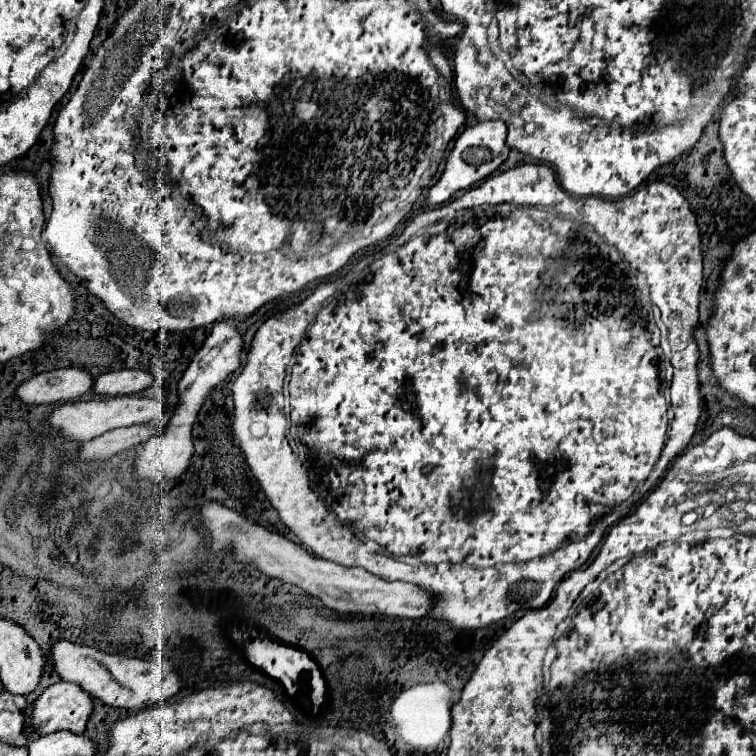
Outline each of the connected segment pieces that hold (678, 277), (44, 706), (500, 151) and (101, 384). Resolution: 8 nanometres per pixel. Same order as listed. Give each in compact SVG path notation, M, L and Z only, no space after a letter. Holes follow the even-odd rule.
M541 163L522 164L513 167L513 169L509 169L509 171L505 171L505 173L501 173L501 175L495 175L495 177L485 179L485 183L481 183L479 187L467 189L467 191L464 191L463 194L456 197L453 201L441 207L423 211L421 215L417 215L417 217L413 217L411 221L407 222L403 233L394 237L389 246L385 247L385 251L377 253L377 257L385 257L385 259L383 259L385 265L375 265L375 261L371 261L371 265L369 265L367 257L363 257L363 259L361 259L357 265L353 265L345 275L337 277L337 279L335 279L335 285L333 285L333 283L321 283L321 285L317 285L317 289L315 289L305 301L301 301L301 303L297 303L297 305L291 305L291 307L287 307L285 311L275 313L277 317L271 315L271 317L257 329L255 339L253 339L253 345L251 345L251 351L249 351L249 355L247 355L247 361L245 361L245 365L243 365L241 373L239 373L239 377L237 377L235 383L233 383L233 401L235 401L233 431L235 431L235 435L239 437L241 449L243 449L245 457L247 457L247 465L251 467L253 475L255 475L257 481L261 483L261 487L263 487L265 495L269 497L271 505L277 509L281 521L299 537L299 541L301 541L307 549L311 549L317 557L321 557L321 559L327 559L327 561L333 561L333 563L339 563L339 565L345 565L345 567L363 567L363 569L367 569L369 573L373 573L373 575L377 575L377 577L383 577L385 581L397 581L397 579L401 579L401 581L419 585L419 587L423 587L423 589L429 589L431 593L439 593L439 601L435 601L435 609L431 609L431 617L437 619L437 621L445 621L445 623L449 623L449 625L455 627L455 629L489 627L491 623L497 623L497 621L505 619L507 615L517 613L519 609L523 609L523 611L535 611L535 609L545 607L547 601L551 599L551 595L553 595L557 583L559 583L567 573L579 569L579 567L589 559L589 555L593 553L593 549L597 547L597 543L599 543L601 537L605 535L607 527L619 520L617 514L611 514L611 511L613 511L617 505L621 505L623 501L627 501L627 499L633 495L633 491L637 489L637 485L643 483L647 477L649 477L649 479L639 487L639 491L635 493L635 497L625 503L623 513L631 511L633 505L637 505L637 501L639 501L647 491L653 489L653 487L659 483L659 479L661 479L663 473L667 471L669 463L671 463L671 461L687 447L687 443L691 441L691 437L693 437L693 433L695 433L695 427L697 427L697 419L699 419L699 415L701 415L699 381L697 381L697 371L695 371L695 365L697 365L697 359L699 359L699 349L697 349L697 343L695 343L695 339L693 339L693 329L695 329L697 319L699 319L697 305L699 305L699 289L701 289L701 281L703 281L703 263L701 263L701 249L699 249L699 245L701 245L701 241L699 241L699 229L697 229L697 221L695 221L695 217L693 217L693 213L691 213L691 209L689 209L687 199L685 199L673 185L667 185L667 183L661 183L661 181L649 183L649 185L641 187L639 191L633 191L631 195L623 197L623 201L611 201L611 199L603 199L603 197L595 195L581 195L581 197L579 197L579 195L573 195L573 193L570 193L570 195L568 193L569 191L567 191L567 189L563 189L563 187L559 185L559 181L557 181L557 177L555 177L555 171L551 169L551 167L547 167L546 164ZM527 201L541 201L541 203L551 201L553 207L551 207L551 205L549 205L549 207L531 205L531 203L527 203ZM585 223L591 225L591 227L595 227L595 231L597 231L601 237L605 237L611 245L615 245L615 247L617 247L619 251L623 251L623 253L607 255L603 249L597 249L597 247L595 247L595 239L593 239L593 231L591 231ZM665 349L671 349L671 365L673 365L673 381L671 381L670 385L673 421L671 421L669 439L667 439L666 443L667 401L665 401L665 381L667 381L667 377L665 377L665 367L667 367L667 363L669 363L669 357L667 357ZM621 363L627 367L627 369L625 369L627 373L621 373L621 369L619 369ZM263 392L271 395L271 402L268 408L261 409L261 407L256 404L256 395ZM337 517L339 517L345 525L357 527L359 533L363 533L367 539L373 539L373 541L361 541L349 527L341 525ZM581 537L585 537L585 539L583 539L583 541L575 541L575 543L571 543L571 545L559 549L565 541L569 541L569 539L581 539ZM381 545L383 545L383 547L389 547L389 551L393 551L393 553L399 553L399 557L401 557L401 555L415 555L415 557L419 557L423 563L421 563L421 561L415 561L415 563L399 561L397 555L391 557L391 553L389 553L387 549L383 549ZM431 561L433 561L433 563L443 563L443 561L445 561L445 563L469 563L469 565L427 565L427 563L431 563Z
M59 681L47 687L35 701L31 713L31 727L39 735L55 731L71 731L81 735L91 715L91 695L75 683Z
M485 121L485 123L477 123L475 127L465 129L457 137L453 151L447 157L445 169L443 169L439 181L429 189L425 203L431 207L441 205L447 199L451 199L453 193L467 189L469 185L477 183L479 179L485 179L487 175L491 175L507 159L509 147L505 145L505 135L507 135L507 127L503 121Z
M125 369L125 371L111 371L111 373L95 377L91 389L95 395L115 397L115 395L139 393L141 389L149 387L151 383L153 383L153 377L149 373Z

